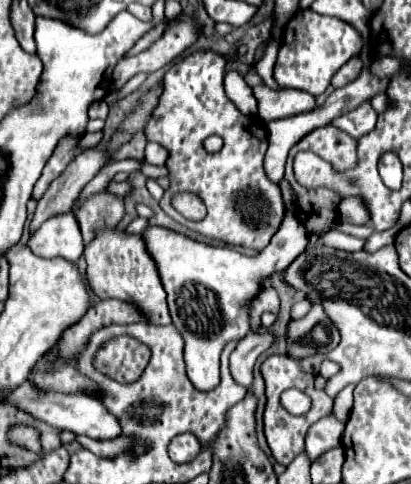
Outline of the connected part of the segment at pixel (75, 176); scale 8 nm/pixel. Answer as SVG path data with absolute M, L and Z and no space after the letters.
M92 149L84 155L80 155L72 165L68 165L68 169L56 181L52 181L52 185L48 187L44 197L38 201L36 213L30 221L30 235L34 235L36 229L48 217L68 213L74 199L80 195L82 187L102 169L102 165L108 157L110 157L108 149L104 149L104 151Z

